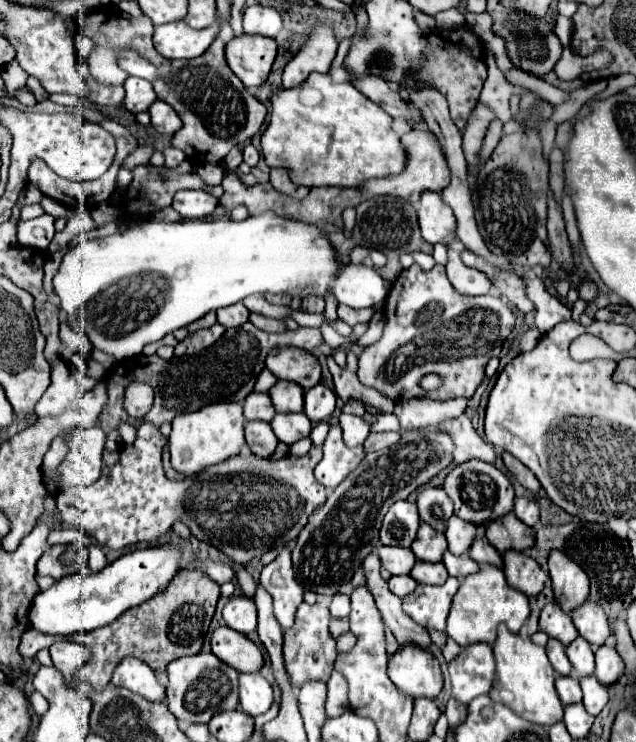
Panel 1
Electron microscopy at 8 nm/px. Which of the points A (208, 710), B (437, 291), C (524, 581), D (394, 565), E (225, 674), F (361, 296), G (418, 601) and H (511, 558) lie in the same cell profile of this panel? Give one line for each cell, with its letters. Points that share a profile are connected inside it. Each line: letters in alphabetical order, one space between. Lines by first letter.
A E
B
C H
D
F
G

